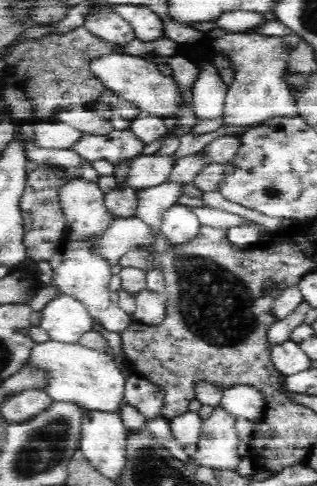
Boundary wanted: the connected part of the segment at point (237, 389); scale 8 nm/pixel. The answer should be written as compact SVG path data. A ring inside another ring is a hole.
M238 385L224 392L222 401L215 408L218 407L226 410L226 413L232 413L237 420L256 423L266 407L266 400L260 390L248 385Z

